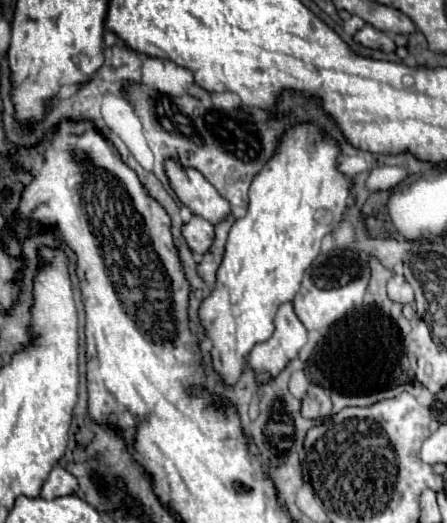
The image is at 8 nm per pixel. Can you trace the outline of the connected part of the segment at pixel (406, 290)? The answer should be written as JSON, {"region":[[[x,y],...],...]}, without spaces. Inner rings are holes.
{"region":[[[394,275],[388,281],[388,297],[400,305],[414,305],[414,293],[412,287],[404,281],[402,275]]]}

